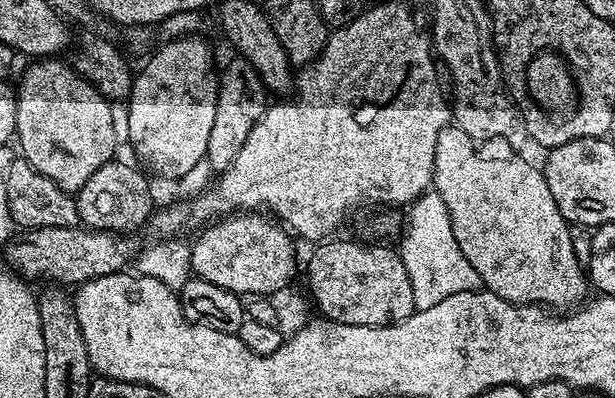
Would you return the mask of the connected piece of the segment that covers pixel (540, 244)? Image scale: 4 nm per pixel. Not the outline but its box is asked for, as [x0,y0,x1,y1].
[433,125,588,309]

